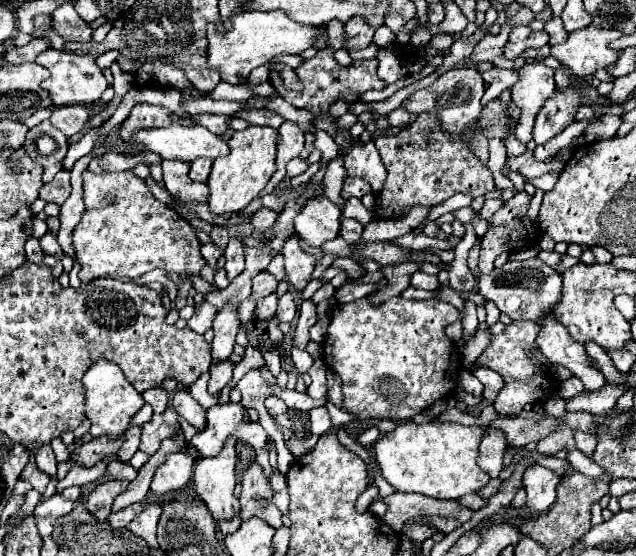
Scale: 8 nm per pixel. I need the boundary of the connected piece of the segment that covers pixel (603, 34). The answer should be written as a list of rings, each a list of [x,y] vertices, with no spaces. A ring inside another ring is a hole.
[[[590,24],[570,32],[568,40],[562,44],[550,44],[550,56],[558,58],[578,78],[592,76],[598,68],[618,60],[620,52],[610,50],[608,44],[620,36],[620,30],[606,30]]]

